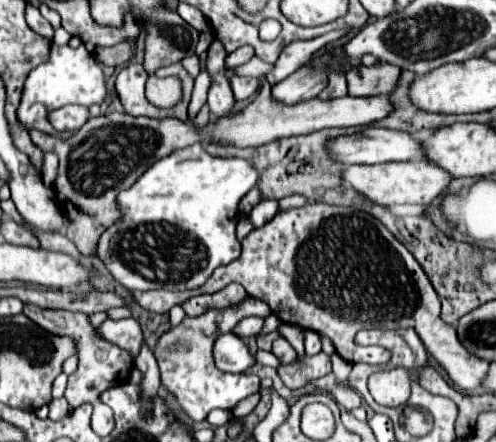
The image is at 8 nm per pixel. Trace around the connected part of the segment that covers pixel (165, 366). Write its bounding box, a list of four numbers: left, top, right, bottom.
[155,296,265,422]

